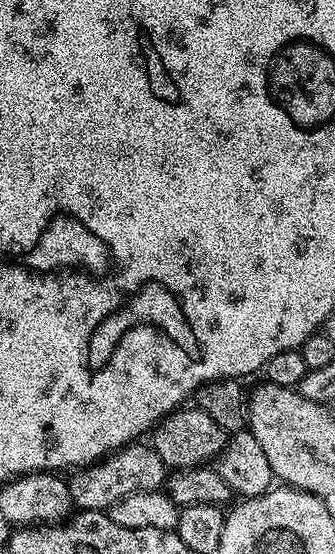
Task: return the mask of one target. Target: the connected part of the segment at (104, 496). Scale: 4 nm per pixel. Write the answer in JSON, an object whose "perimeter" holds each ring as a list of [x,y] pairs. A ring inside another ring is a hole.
{"perimeter":[[[129,444],[86,466],[73,469],[66,478],[73,507],[81,510],[103,510],[136,490],[160,490],[166,482],[164,461],[148,444]]]}

